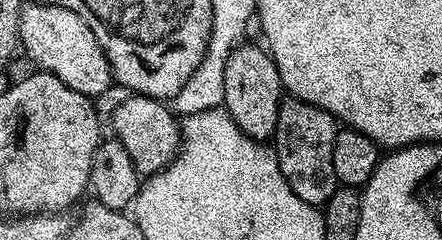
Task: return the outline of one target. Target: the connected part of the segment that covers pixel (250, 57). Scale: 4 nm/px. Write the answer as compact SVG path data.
M241 43L235 48L226 62L226 82L224 83L224 111L234 118L234 122L246 135L261 142L276 135L278 110L282 99L282 85L278 66L263 47Z

